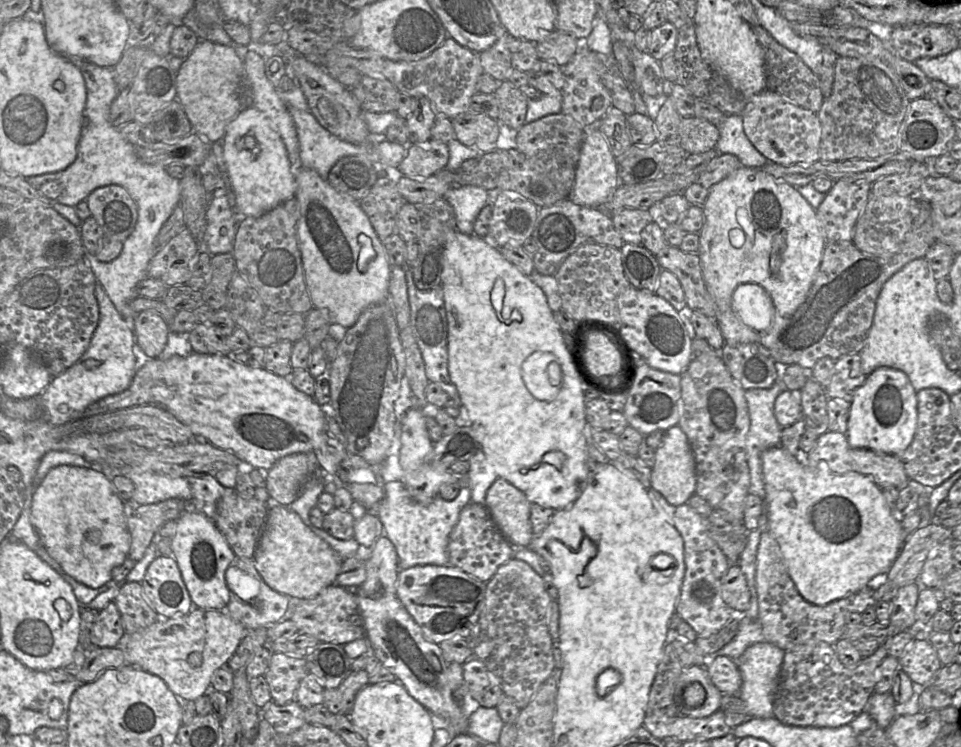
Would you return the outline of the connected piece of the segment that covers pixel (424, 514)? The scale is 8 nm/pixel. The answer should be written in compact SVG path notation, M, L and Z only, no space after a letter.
M402 378L400 396L395 403L395 435L387 452L386 459L381 463L382 478L385 483L385 496L377 509L384 534L396 548L400 569L418 565L448 565L448 543L450 534L455 527L461 510L471 501L471 491L465 486L460 489L458 496L451 501L444 500L439 495L429 503L419 503L411 495L403 483L403 470L400 466L401 422L408 409L415 407L415 397L407 378Z

